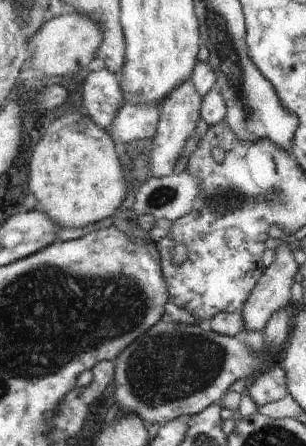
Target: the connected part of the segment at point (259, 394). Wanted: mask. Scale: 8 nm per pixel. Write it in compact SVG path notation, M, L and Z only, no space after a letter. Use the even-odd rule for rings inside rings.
M278 363L265 369L248 387L248 395L257 407L284 399L288 394L285 371Z

